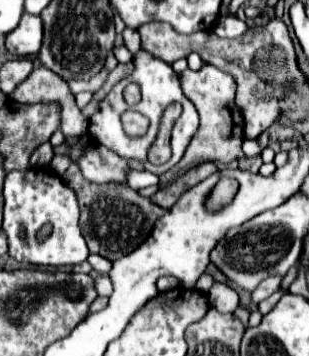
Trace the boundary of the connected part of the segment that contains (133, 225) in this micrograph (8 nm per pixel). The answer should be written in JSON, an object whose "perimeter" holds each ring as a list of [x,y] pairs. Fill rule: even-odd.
{"perimeter":[[[66,143],[54,148],[55,154],[68,154],[71,158],[69,169],[65,171],[65,175],[61,177],[77,195],[79,201],[79,209],[81,209],[81,231],[83,237],[87,241],[87,247],[91,253],[97,253],[101,257],[107,257],[109,261],[115,261],[127,253],[131,253],[133,249],[137,249],[143,239],[147,239],[153,223],[157,221],[157,217],[161,217],[165,211],[151,203],[147,197],[141,197],[137,191],[133,191],[131,187],[127,187],[125,183],[91,183],[87,181],[77,164],[81,153],[89,146],[89,143],[80,143],[75,146],[70,146]],[[109,185],[109,187],[105,187]]]}

